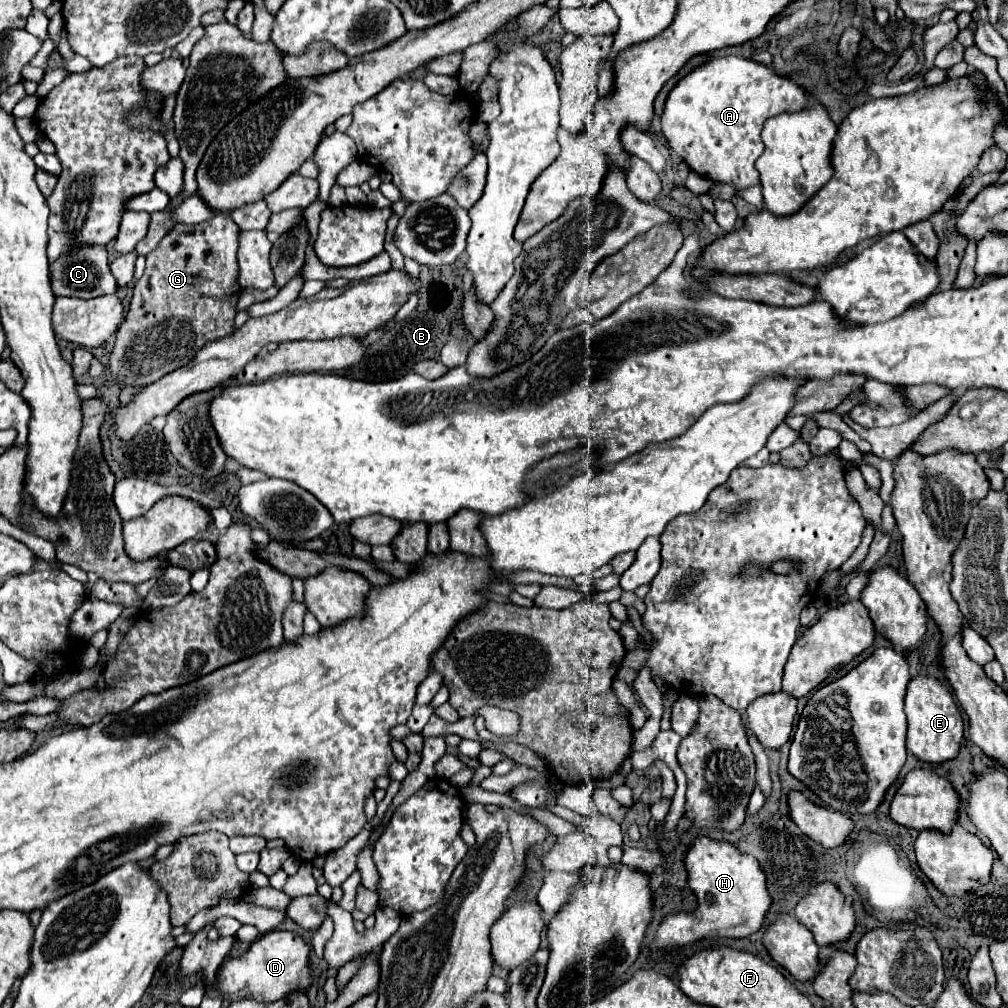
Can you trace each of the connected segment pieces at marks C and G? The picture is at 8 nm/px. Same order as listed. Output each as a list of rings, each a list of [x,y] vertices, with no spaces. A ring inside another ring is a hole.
[[[79,246],[71,254],[59,258],[59,262],[49,264],[49,278],[55,296],[69,296],[69,298],[97,298],[105,294],[115,294],[117,282],[111,274],[107,262],[105,246]]]
[[[217,214],[215,218],[201,224],[177,224],[159,246],[147,254],[145,274],[133,286],[133,298],[125,322],[117,330],[117,342],[109,358],[111,382],[119,386],[139,384],[147,386],[165,374],[185,366],[195,358],[197,350],[209,340],[223,338],[233,332],[235,304],[241,288],[237,284],[237,236],[239,228],[233,224],[229,214]]]

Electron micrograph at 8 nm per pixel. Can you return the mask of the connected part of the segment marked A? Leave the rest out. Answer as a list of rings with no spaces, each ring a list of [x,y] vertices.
[[[713,56],[705,64],[691,70],[685,78],[681,78],[669,92],[661,116],[661,130],[667,138],[667,144],[691,166],[691,170],[715,182],[731,184],[739,192],[743,188],[759,184],[755,160],[765,148],[761,142],[763,122],[787,110],[803,110],[803,106],[807,106],[803,88],[793,80],[777,76],[771,68],[741,56]]]

